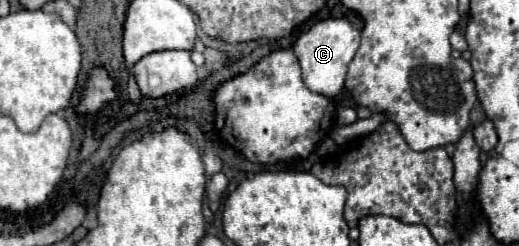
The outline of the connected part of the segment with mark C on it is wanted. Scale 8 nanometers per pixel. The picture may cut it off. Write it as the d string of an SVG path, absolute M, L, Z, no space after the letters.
M325 19L315 23L309 31L305 31L293 45L293 51L301 63L305 85L311 91L325 97L339 95L345 83L347 67L359 49L359 39L361 33L347 19Z

